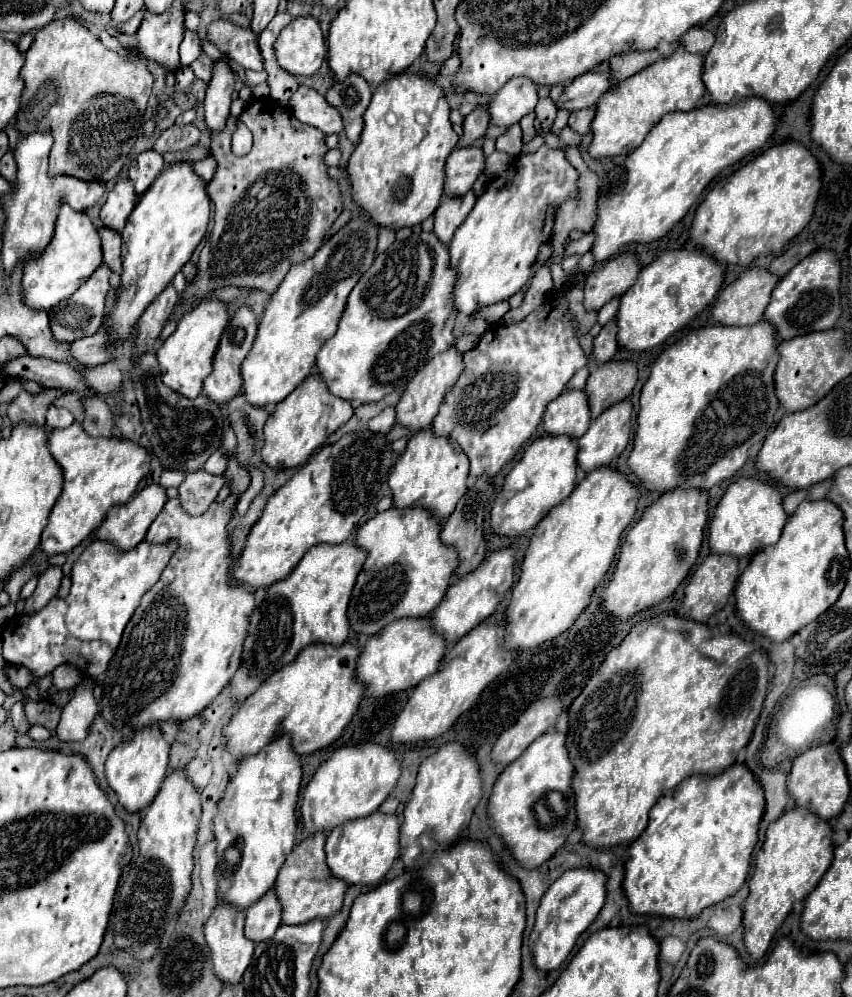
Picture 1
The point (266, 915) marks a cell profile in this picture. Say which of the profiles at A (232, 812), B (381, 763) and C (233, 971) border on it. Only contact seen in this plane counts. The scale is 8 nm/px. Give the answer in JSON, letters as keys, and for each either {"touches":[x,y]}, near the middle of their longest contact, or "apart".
{"A":{"touches":[260,898]},"B":"apart","C":{"touches":[244,930]}}

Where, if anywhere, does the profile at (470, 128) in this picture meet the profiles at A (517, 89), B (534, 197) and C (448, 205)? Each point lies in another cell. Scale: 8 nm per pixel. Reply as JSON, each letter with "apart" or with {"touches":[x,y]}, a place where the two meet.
{"A":{"touches":[487,113]},"B":"apart","C":"apart"}

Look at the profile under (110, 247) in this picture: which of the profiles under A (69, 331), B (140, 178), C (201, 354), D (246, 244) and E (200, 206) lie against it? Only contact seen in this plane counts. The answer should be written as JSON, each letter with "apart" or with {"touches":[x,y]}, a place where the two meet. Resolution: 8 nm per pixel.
{"A":{"touches":[107,266]},"B":"apart","C":"apart","D":"apart","E":{"touches":[120,253]}}

